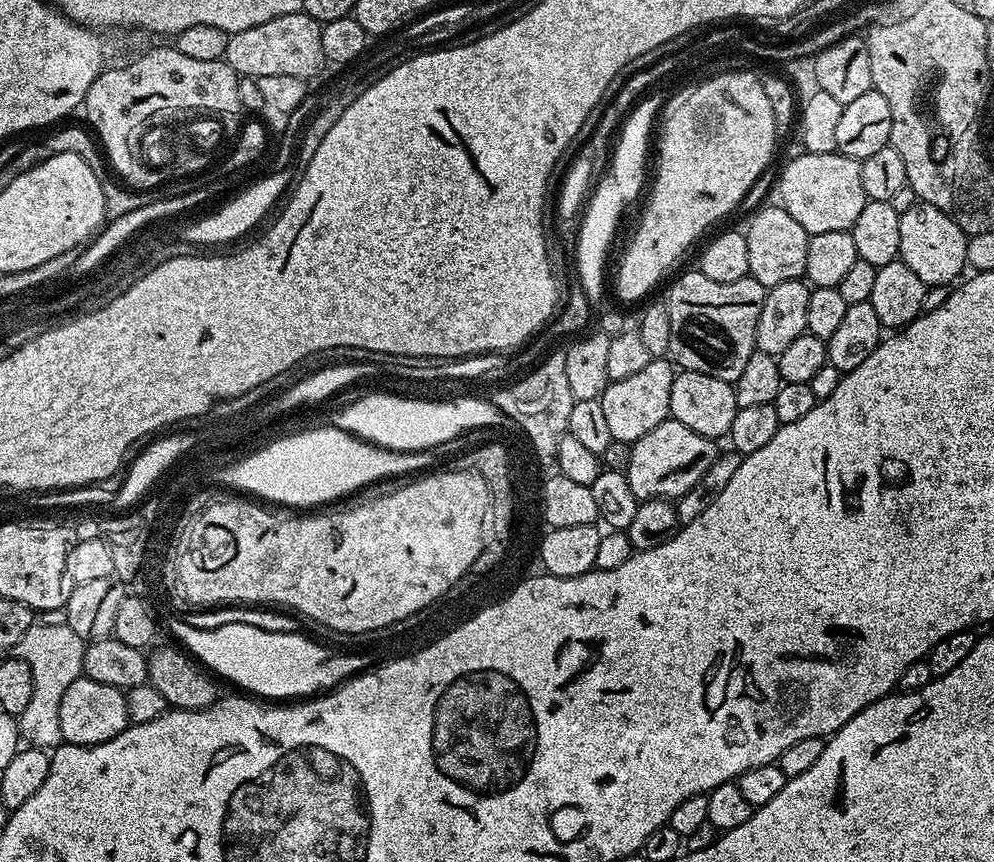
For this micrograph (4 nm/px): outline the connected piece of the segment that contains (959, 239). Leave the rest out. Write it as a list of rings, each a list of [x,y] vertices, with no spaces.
[[[912,202],[908,209],[900,212],[899,259],[910,266],[910,270],[914,270],[914,274],[918,274],[924,284],[948,286],[959,281],[960,271],[965,271],[968,262],[968,241],[969,237],[965,236],[955,219],[943,208]]]

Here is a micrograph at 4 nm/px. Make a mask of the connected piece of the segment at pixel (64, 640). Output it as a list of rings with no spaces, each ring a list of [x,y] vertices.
[[[33,622],[30,630],[22,634],[18,645],[18,656],[29,664],[32,671],[33,693],[26,708],[22,710],[20,721],[21,737],[31,747],[52,750],[62,741],[62,726],[58,719],[58,710],[62,706],[62,694],[70,682],[74,682],[84,671],[86,641],[78,638],[66,622],[60,624],[40,624]]]

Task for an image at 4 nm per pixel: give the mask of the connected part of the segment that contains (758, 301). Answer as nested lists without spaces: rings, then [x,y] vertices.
[[[699,270],[684,272],[668,288],[666,303],[670,314],[670,346],[668,356],[685,372],[697,372],[698,374],[710,374],[710,378],[722,378],[726,383],[735,385],[738,378],[742,378],[742,370],[746,367],[746,362],[750,362],[750,354],[756,351],[756,331],[758,330],[758,314],[762,314],[762,302],[764,301],[765,289],[762,282],[758,282],[751,274],[738,278],[738,282],[713,282],[706,278]]]

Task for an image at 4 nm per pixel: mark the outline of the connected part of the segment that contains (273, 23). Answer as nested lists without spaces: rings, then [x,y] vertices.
[[[303,10],[294,14],[282,14],[282,18],[270,18],[270,22],[250,26],[250,30],[231,33],[226,42],[223,60],[239,77],[283,74],[311,81],[311,76],[318,75],[320,67],[325,67],[326,64],[322,50],[322,26]]]

